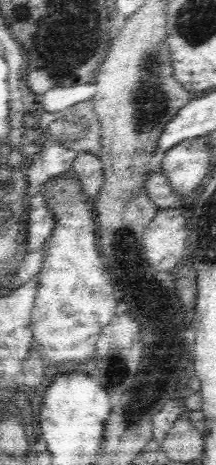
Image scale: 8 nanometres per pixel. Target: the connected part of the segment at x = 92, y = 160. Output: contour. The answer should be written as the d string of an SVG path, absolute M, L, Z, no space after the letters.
M81 152L74 154L72 160L73 172L79 179L81 190L92 200L101 189L104 182L102 163L96 153Z

